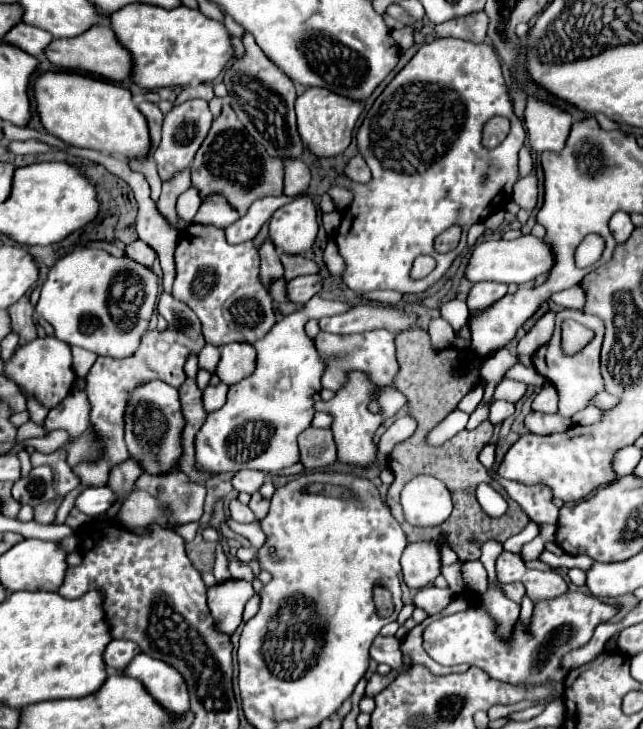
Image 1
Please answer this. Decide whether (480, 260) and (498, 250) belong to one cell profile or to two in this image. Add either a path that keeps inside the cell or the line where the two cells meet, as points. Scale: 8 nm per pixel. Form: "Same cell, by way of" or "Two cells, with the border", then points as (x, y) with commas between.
Same cell, by way of (491, 256)

